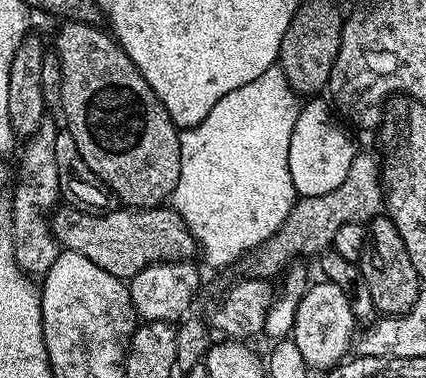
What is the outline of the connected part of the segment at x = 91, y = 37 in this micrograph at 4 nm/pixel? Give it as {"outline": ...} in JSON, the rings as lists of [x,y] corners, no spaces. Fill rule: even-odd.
{"outline":[[[77,22],[61,25],[56,51],[62,59],[62,102],[60,111],[66,119],[65,131],[72,134],[80,158],[88,162],[88,170],[102,179],[115,197],[123,200],[130,210],[147,210],[165,205],[173,197],[180,178],[180,130],[172,122],[168,110],[156,98],[152,86],[140,74],[128,54],[109,31]]]}

